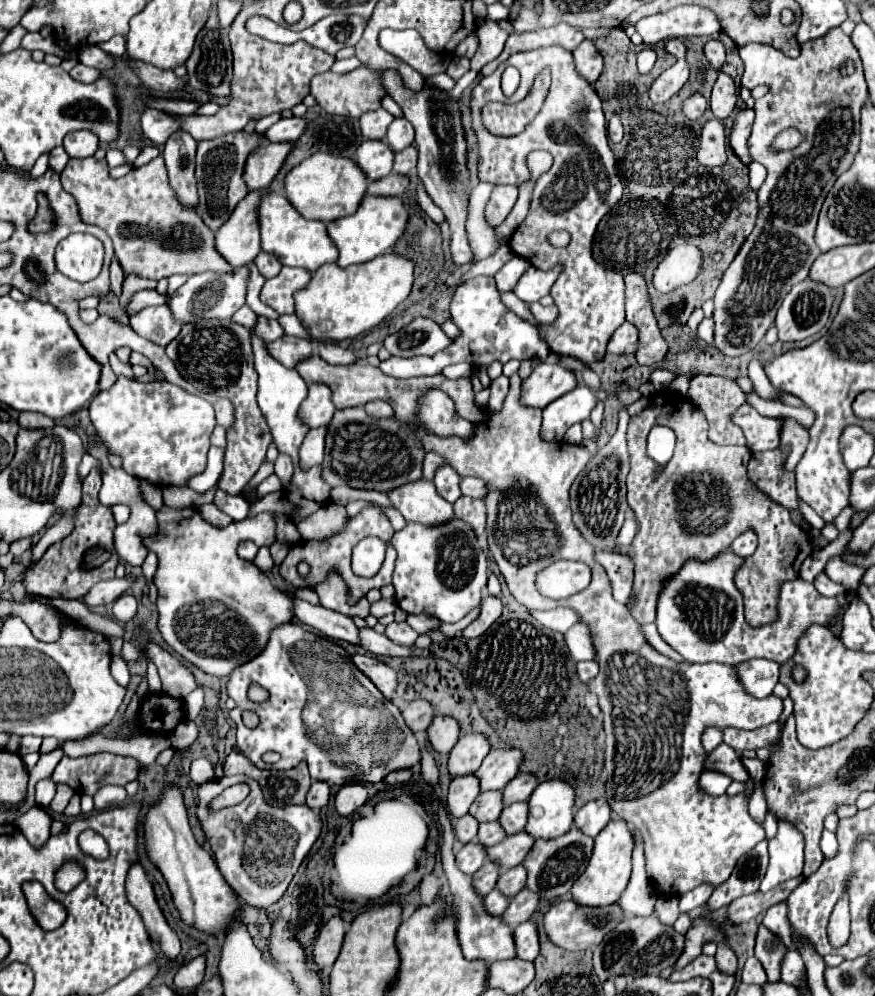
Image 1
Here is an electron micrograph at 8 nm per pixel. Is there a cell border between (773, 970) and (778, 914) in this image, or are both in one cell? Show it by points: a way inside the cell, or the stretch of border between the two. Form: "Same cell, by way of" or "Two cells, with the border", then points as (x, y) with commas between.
Two cells, with the border (763, 924), (766, 928), (770, 929), (770, 932), (775, 932), (782, 939), (782, 942), (787, 947), (790, 948)

